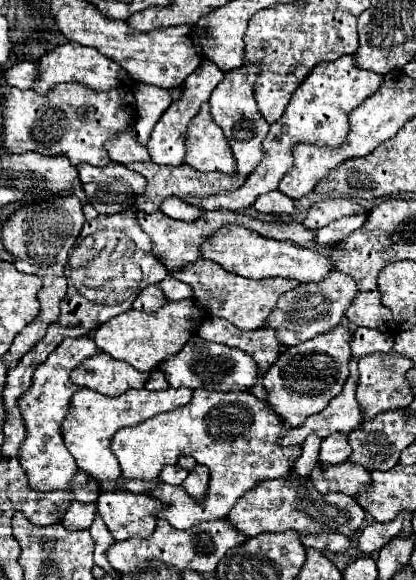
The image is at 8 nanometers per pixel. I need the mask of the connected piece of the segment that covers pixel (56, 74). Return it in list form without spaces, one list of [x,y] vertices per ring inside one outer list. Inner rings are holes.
[[[76,43],[60,45],[54,51],[48,51],[46,55],[42,55],[38,59],[38,79],[32,87],[38,95],[46,95],[56,85],[70,83],[70,81],[82,83],[82,85],[98,89],[98,91],[116,89],[120,85],[134,85],[134,81],[126,77],[126,71],[122,71],[122,67],[118,67],[118,63],[114,63],[112,59],[106,59],[102,53],[98,53],[90,47],[82,47],[82,45],[76,45]]]

